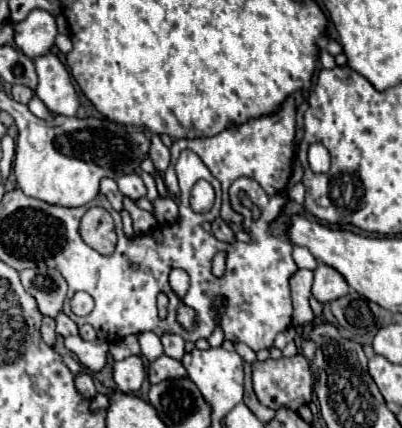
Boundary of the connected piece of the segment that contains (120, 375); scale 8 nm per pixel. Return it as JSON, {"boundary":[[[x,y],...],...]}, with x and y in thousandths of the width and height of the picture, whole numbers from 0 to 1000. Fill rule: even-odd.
{"boundary":[[[313,834],[303,843],[284,843],[279,857],[279,881],[289,895],[289,909],[299,918],[338,918],[363,881],[358,843],[348,834]]]}

